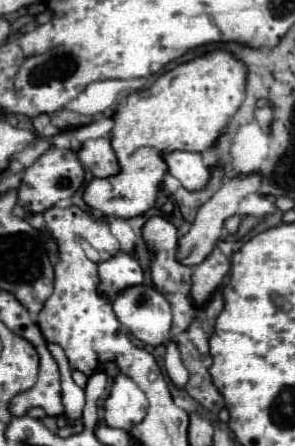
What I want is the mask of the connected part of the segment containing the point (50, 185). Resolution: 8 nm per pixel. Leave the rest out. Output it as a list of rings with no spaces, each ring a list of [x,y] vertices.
[[[52,148],[48,152],[44,152],[30,168],[24,170],[20,188],[18,188],[18,206],[22,208],[22,212],[28,214],[42,214],[44,210],[48,210],[50,206],[54,206],[58,200],[70,198],[84,180],[84,170],[80,160],[76,158],[74,152],[70,150],[58,150]]]

